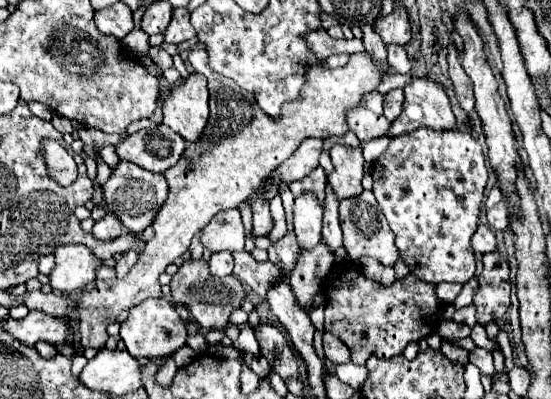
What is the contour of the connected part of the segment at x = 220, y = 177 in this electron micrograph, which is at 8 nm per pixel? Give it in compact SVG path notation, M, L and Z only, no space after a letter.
M192 50L188 56L192 68L200 74L204 74L208 78L208 90L210 90L210 120L208 126L200 138L198 144L188 144L188 152L184 152L180 156L180 162L174 164L170 170L164 172L166 180L168 180L168 200L164 202L164 206L158 212L158 218L154 220L154 238L146 242L144 252L140 254L138 262L134 264L134 268L122 278L122 280L98 280L94 290L90 292L78 292L78 294L60 294L55 295L54 292L44 294L42 290L36 292L28 292L26 294L26 306L30 310L40 310L51 316L65 316L72 311L78 316L78 330L80 330L80 342L84 348L92 346L92 348L104 348L108 334L106 334L106 326L112 324L118 314L126 308L134 308L138 306L138 302L144 302L148 296L160 296L160 282L158 276L166 270L168 264L172 264L176 258L180 258L188 246L190 240L194 238L194 234L204 228L210 218L220 212L220 210L228 210L238 206L242 200L250 198L250 194L262 184L262 180L266 176L270 176L286 158L290 158L290 154L306 140L306 138L328 138L328 136L344 136L348 132L346 126L346 114L354 108L360 106L364 94L370 92L378 92L378 86L382 82L382 78L390 72L386 70L378 70L378 66L374 66L374 58L370 58L370 54L360 52L360 54L352 54L350 62L344 68L336 68L330 70L326 66L314 66L308 72L308 84L302 90L302 96L294 102L288 102L282 108L282 118L270 120L270 116L266 116L262 110L258 110L254 98L242 90L240 86L236 86L230 78L224 78L222 74L210 70L210 66L206 66L206 50Z

